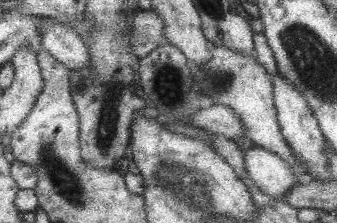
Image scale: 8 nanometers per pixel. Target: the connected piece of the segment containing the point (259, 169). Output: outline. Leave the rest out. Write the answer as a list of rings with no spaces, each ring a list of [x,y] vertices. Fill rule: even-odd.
[[[250,148],[243,154],[243,160],[253,184],[276,202],[298,185],[292,167],[271,150]]]

